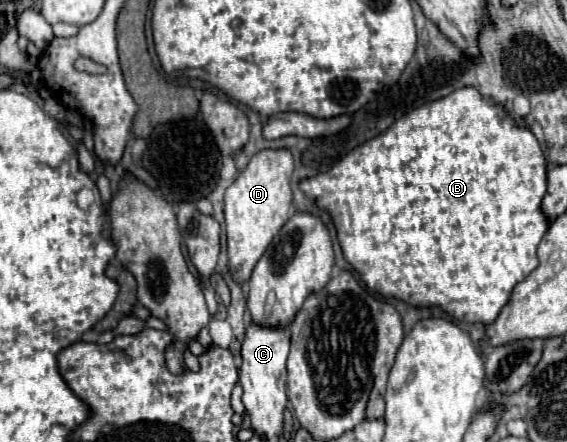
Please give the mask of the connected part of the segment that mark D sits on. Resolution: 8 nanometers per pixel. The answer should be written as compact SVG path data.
M261 150L251 158L247 168L225 192L225 232L229 272L235 282L243 284L251 278L257 260L263 256L273 236L289 220L293 202L291 180L293 158L289 150Z

